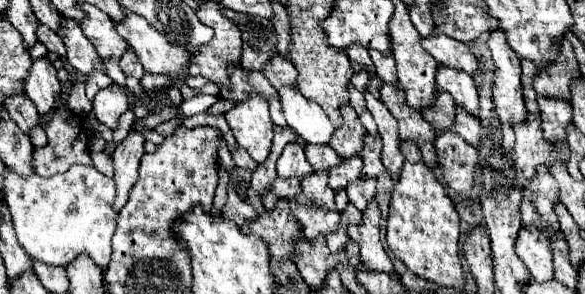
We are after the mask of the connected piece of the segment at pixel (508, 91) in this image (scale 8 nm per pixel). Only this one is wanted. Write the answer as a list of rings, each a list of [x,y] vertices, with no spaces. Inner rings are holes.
[[[502,29],[492,31],[486,43],[496,67],[492,83],[492,99],[496,113],[502,123],[520,123],[522,119],[526,119],[528,113],[520,87],[520,59],[506,43],[506,33]]]

